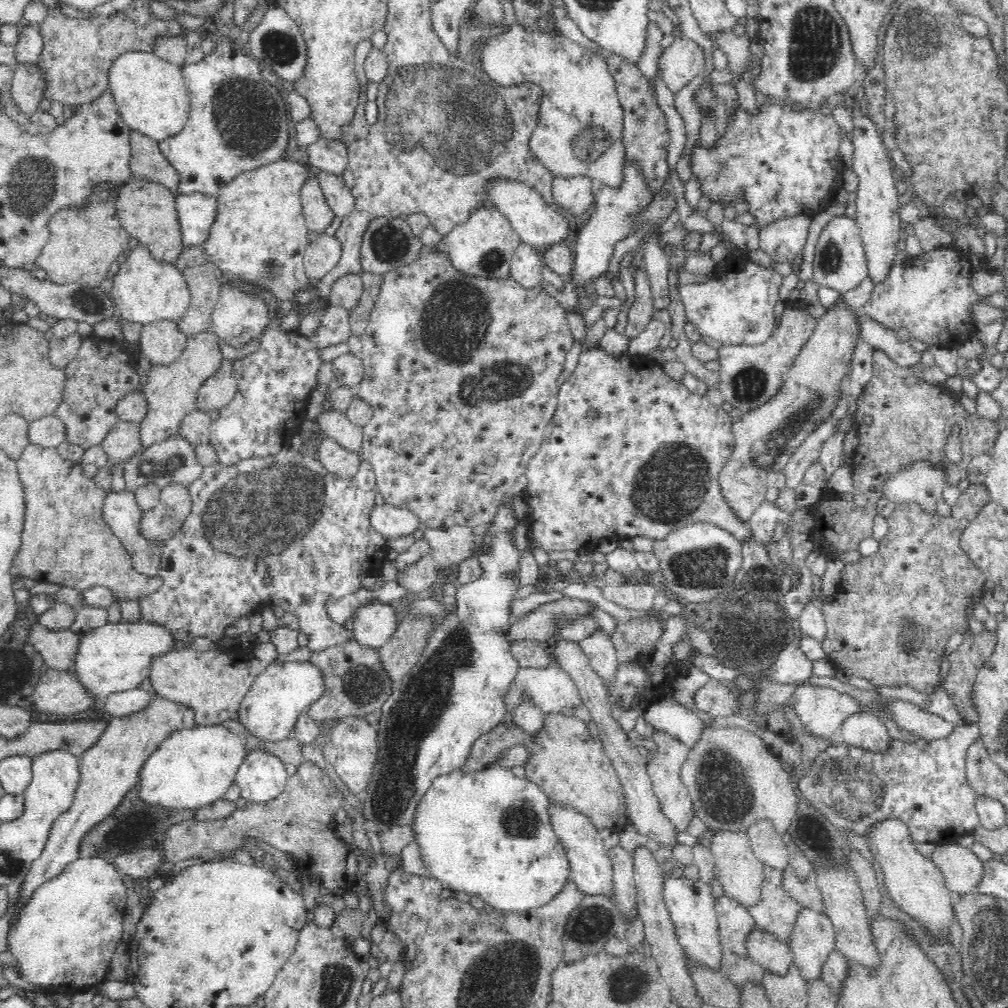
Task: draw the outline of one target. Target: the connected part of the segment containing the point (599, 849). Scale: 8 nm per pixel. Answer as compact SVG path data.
M550 805L551 825L562 843L569 860L571 882L574 887L586 896L602 896L606 899L614 898L615 886L613 875L613 862L604 848L603 832L588 822L578 811L562 808L553 808Z

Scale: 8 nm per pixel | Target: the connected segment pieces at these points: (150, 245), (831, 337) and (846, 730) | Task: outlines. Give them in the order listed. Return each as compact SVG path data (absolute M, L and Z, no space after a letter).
M131 177L120 190L116 209L122 228L131 238L139 241L139 246L147 247L158 260L170 263L178 260L185 245L175 195L166 186L144 178Z
M841 302L831 309L819 319L819 326L804 344L791 371L787 372L783 391L763 407L736 415L731 423L733 448L717 479L730 508L746 521L766 498L768 473L772 470L782 472L806 434L818 420L828 416L834 398L838 396L840 378L850 370L853 350L858 342L856 315L846 311Z
M870 714L852 716L850 720L846 720L837 740L849 747L877 755L889 753L894 742L888 734L886 724Z

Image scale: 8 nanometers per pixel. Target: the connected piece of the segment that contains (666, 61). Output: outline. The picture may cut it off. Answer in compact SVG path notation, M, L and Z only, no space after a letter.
M676 38L661 50L657 61L658 76L673 96L704 70L704 55L699 46L688 38Z

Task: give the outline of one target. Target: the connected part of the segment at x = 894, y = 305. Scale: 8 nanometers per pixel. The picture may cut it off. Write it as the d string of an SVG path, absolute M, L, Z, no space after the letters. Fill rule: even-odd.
M949 248L925 251L920 257L892 264L886 276L874 282L870 298L861 310L886 329L904 329L925 344L941 343L956 348L974 329L968 308L973 303L985 302L968 285L970 268L967 256L960 252Z

